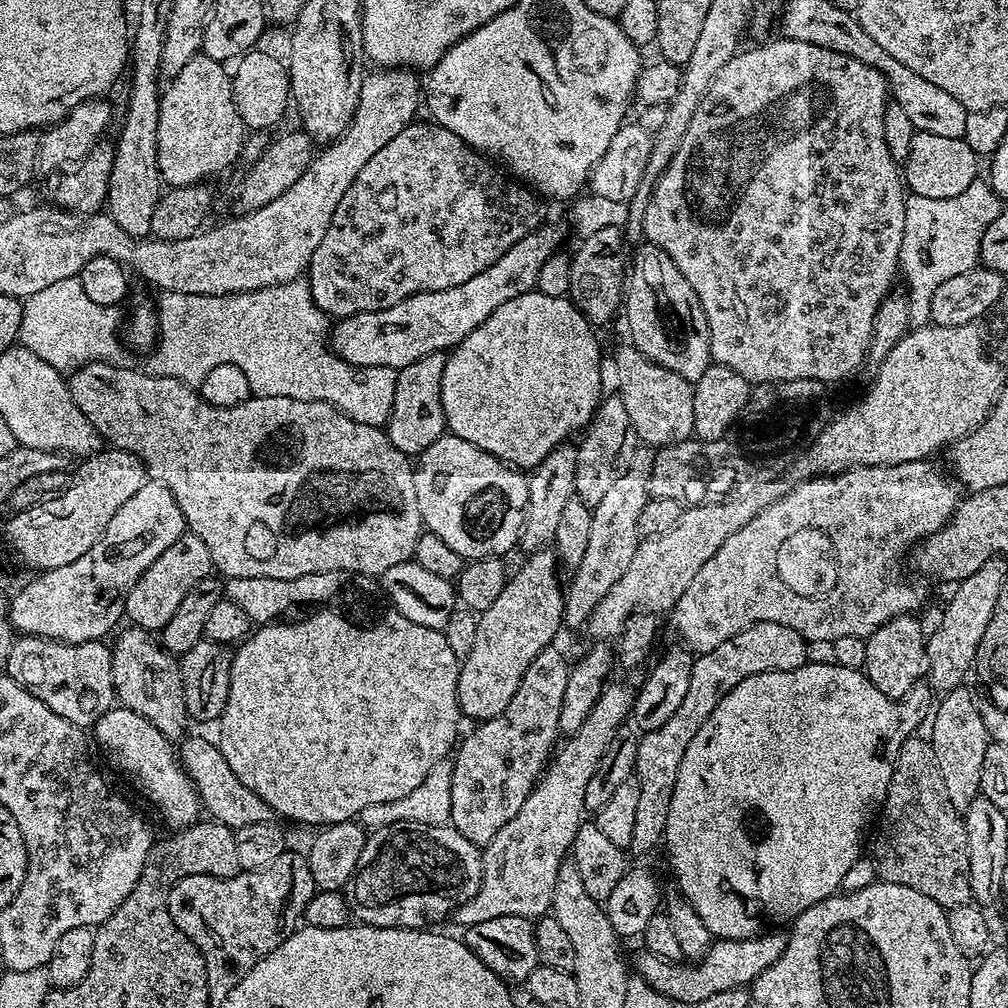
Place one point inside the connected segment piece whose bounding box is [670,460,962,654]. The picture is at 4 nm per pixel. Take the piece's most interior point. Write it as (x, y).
(822, 559)

